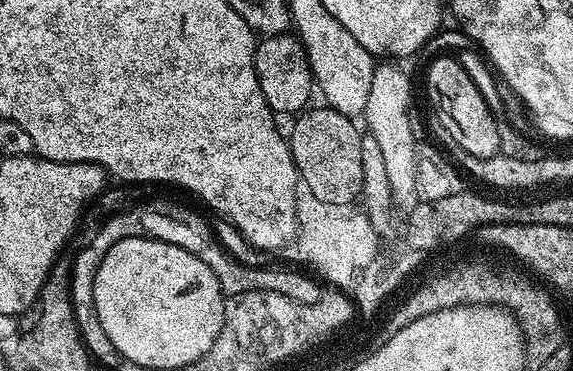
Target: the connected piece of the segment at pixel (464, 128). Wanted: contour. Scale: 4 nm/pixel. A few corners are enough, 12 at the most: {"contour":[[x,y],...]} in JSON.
{"contour":[[458,58],[428,65],[427,91],[462,154],[500,154],[500,120]]}

